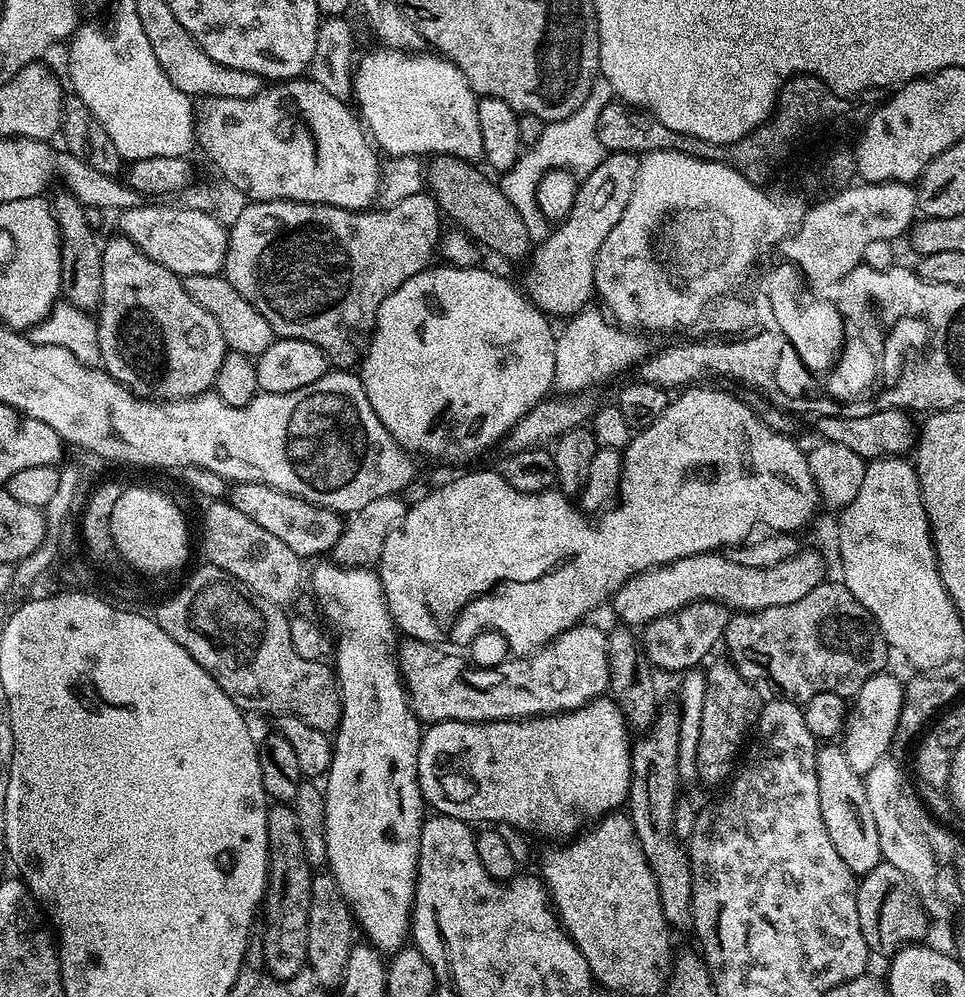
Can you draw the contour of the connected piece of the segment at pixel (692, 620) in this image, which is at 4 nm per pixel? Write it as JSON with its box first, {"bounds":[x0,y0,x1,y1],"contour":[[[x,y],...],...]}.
{"bounds":[643,600,729,674],"contour":[[[699,600],[693,604],[687,604],[686,607],[671,616],[663,616],[643,625],[644,655],[648,657],[648,662],[653,669],[659,670],[661,673],[664,671],[683,674],[695,669],[700,666],[700,663],[703,665],[713,655],[711,652],[715,650],[716,644],[718,648],[723,641],[729,619],[729,609],[722,604],[715,604],[712,600]]]}

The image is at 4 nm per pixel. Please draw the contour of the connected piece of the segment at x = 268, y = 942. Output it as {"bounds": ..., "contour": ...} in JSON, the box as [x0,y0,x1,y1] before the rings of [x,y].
{"bounds":[262,802,314,980],"contour":[[[284,802],[268,809],[268,890],[262,905],[262,916],[268,919],[264,933],[264,967],[269,977],[285,980],[305,971],[308,963],[306,934],[310,914],[310,886],[314,875],[302,850],[302,834],[298,834],[298,818]]]}

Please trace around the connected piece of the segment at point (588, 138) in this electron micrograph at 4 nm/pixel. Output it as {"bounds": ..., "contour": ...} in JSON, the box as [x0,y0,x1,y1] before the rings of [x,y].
{"bounds":[498,78,614,242],"contour":[[[603,78],[595,80],[586,102],[582,102],[582,106],[574,114],[570,114],[570,118],[545,123],[542,138],[538,138],[538,142],[527,145],[521,151],[516,165],[499,177],[498,185],[502,194],[522,216],[533,242],[544,240],[550,231],[549,221],[536,205],[536,187],[548,172],[563,170],[571,172],[576,178],[583,178],[589,176],[603,162],[606,151],[598,138],[599,115],[607,104],[613,103],[613,100],[614,93],[610,82],[606,82]]]}

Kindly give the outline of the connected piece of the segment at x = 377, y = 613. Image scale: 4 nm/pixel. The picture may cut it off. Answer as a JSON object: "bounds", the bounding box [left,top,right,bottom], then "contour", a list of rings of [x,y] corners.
{"bounds":[312,562,426,954],"contour":[[[327,562],[320,564],[312,572],[312,596],[320,607],[320,612],[332,623],[336,631],[336,687],[340,690],[340,727],[334,733],[334,747],[332,749],[332,761],[326,773],[326,779],[322,784],[324,801],[326,802],[326,850],[328,851],[327,867],[330,874],[338,882],[340,893],[352,911],[352,919],[364,931],[363,939],[371,944],[382,954],[393,954],[402,947],[410,936],[412,922],[412,902],[416,897],[416,871],[418,870],[418,842],[420,831],[426,819],[426,805],[424,795],[420,793],[418,782],[418,750],[420,749],[420,737],[422,735],[421,721],[417,720],[412,711],[410,697],[400,678],[400,665],[394,655],[394,649],[398,644],[398,629],[392,622],[392,615],[388,612],[388,603],[382,590],[382,582],[379,575],[371,567],[350,568],[343,564]]]}

